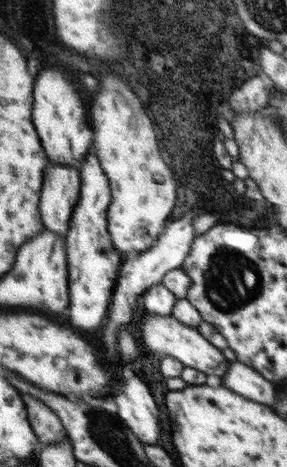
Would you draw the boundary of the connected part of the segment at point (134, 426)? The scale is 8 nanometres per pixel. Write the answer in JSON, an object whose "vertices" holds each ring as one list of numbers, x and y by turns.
{"vertices":[[140,377,128,379,118,395,114,397,118,405,118,415,124,419,124,424,140,437,145,444,156,444,160,437,158,407,148,385]]}

